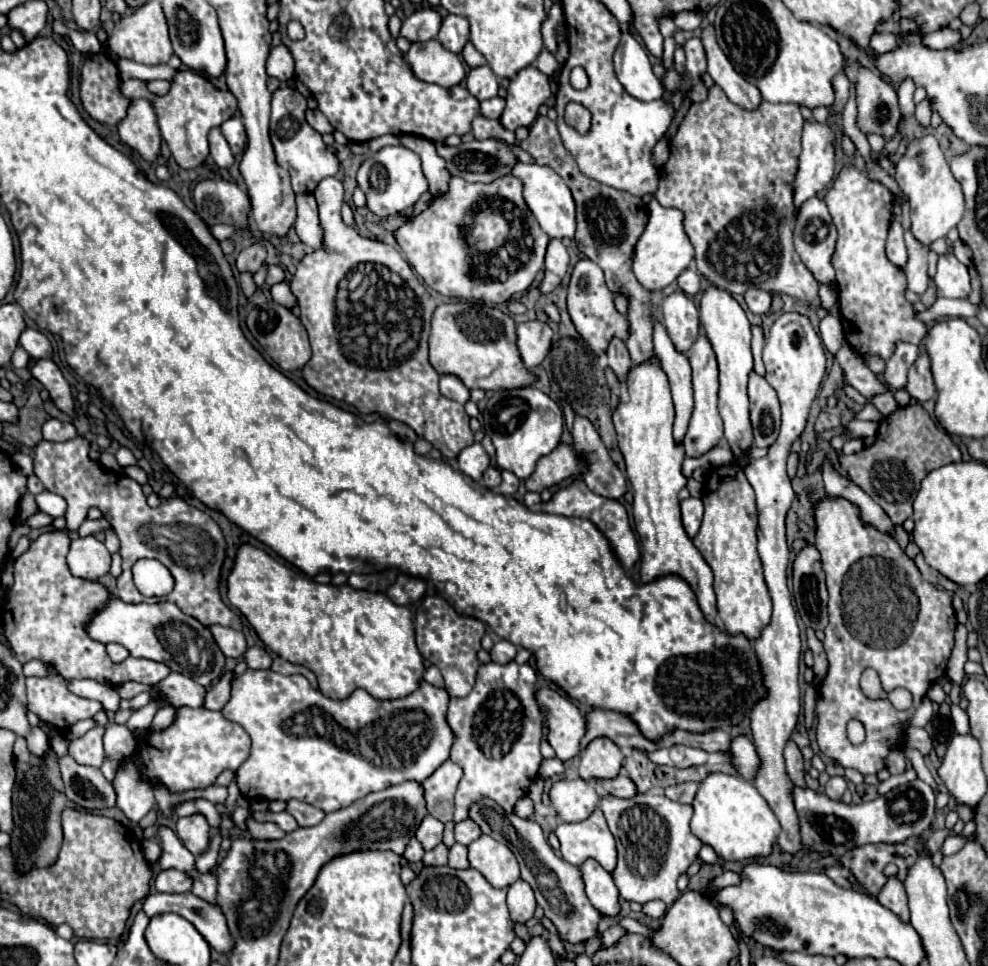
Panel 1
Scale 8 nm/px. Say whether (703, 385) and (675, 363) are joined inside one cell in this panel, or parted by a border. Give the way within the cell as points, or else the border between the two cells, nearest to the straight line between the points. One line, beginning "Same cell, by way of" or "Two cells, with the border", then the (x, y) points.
Two cells, with the border (683, 443), (683, 439), (686, 435), (688, 424), (691, 420), (691, 415), (693, 412), (693, 384), (691, 379), (691, 366), (689, 363), (688, 354)

